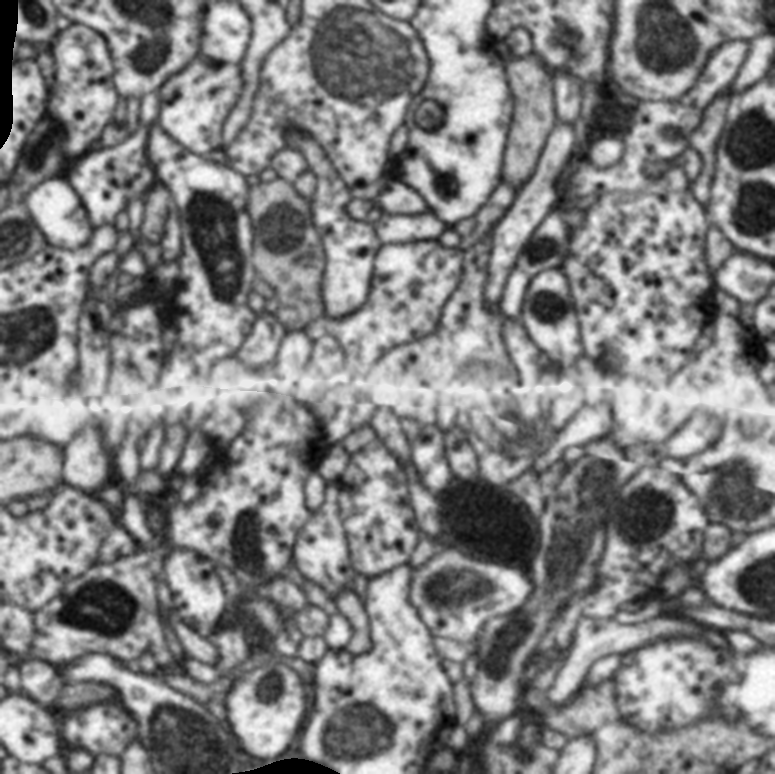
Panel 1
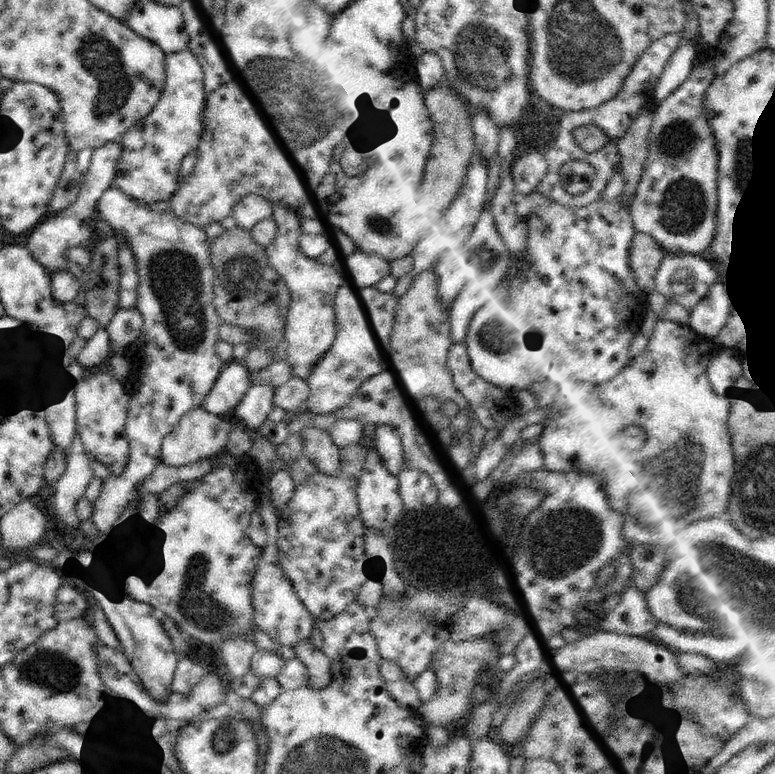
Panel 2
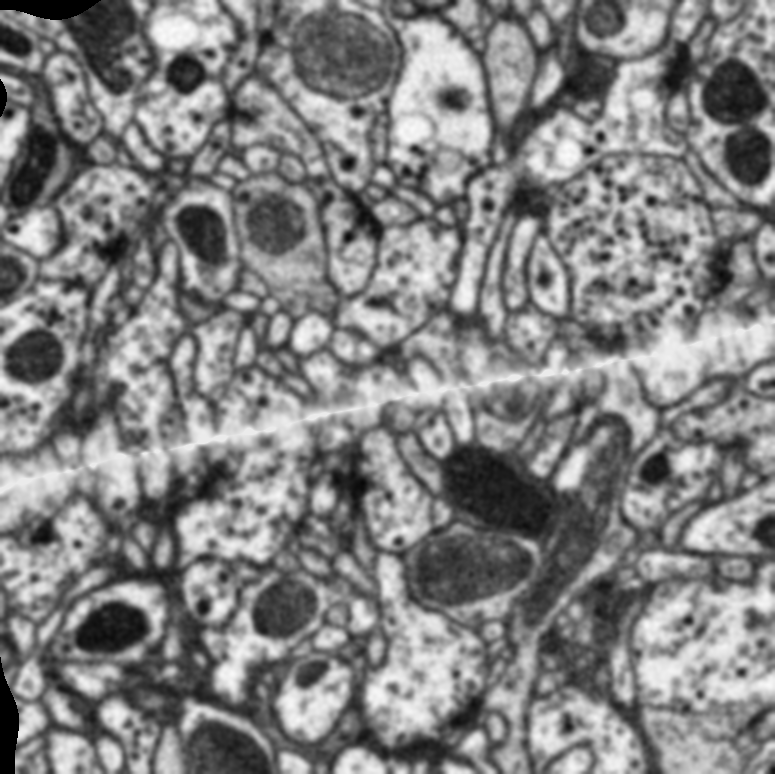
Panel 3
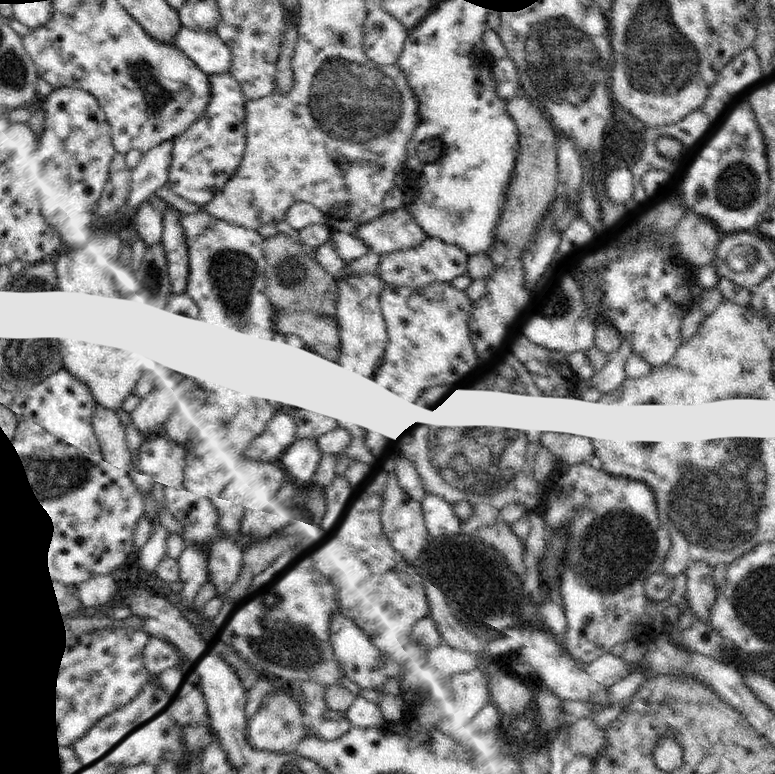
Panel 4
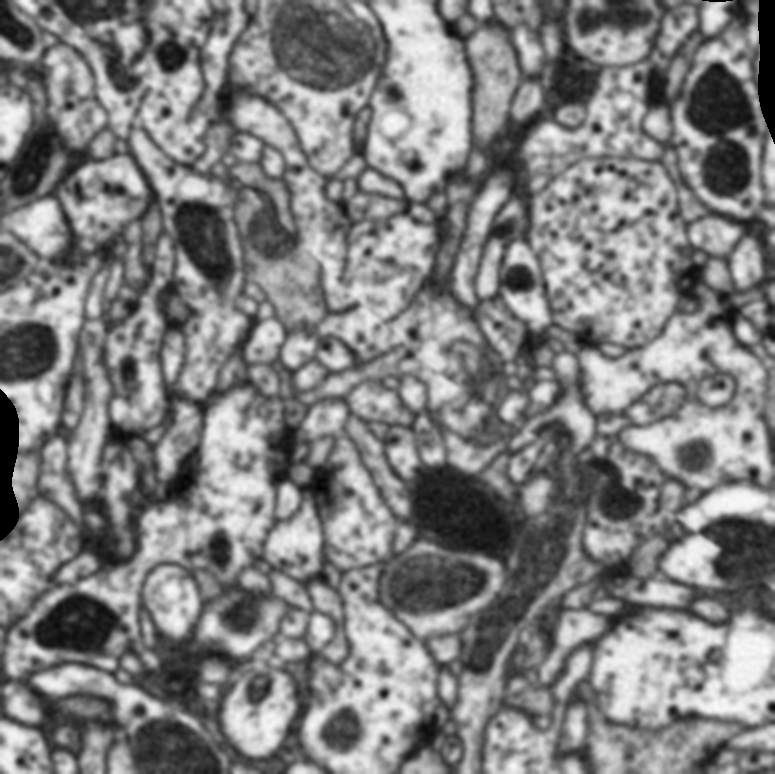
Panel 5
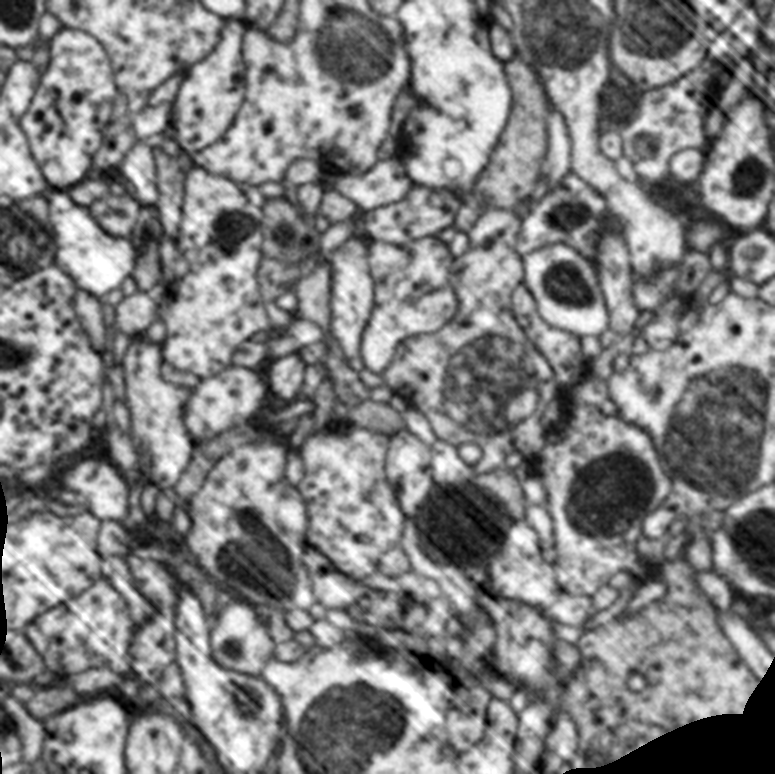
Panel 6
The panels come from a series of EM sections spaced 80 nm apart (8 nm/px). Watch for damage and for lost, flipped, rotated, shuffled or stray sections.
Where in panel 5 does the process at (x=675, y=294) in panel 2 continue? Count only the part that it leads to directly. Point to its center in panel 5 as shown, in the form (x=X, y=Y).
(x=717, y=235)

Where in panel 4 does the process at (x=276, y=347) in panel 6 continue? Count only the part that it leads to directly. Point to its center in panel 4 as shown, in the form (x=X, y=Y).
(x=311, y=422)

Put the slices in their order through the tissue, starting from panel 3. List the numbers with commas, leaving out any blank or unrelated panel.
3, 5, 1, 2, 4, 6

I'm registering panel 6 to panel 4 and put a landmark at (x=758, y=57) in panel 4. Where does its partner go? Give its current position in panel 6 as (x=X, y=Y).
(x=753, y=15)

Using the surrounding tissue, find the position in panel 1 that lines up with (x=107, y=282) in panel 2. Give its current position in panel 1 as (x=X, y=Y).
(x=153, y=225)

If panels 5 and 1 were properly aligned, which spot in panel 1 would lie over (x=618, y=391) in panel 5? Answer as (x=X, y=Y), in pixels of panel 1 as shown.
(x=653, y=420)

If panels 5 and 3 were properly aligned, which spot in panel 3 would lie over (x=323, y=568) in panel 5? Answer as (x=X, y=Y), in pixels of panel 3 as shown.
(x=361, y=558)

